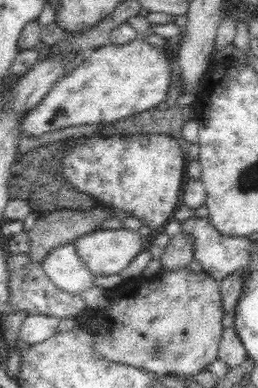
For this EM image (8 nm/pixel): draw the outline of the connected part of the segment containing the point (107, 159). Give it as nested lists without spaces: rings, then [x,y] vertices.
[[[116,134],[116,136],[82,136],[74,138],[72,146],[66,150],[66,154],[60,160],[62,176],[76,190],[89,194],[96,199],[96,204],[113,210],[122,210],[134,216],[155,232],[165,226],[173,218],[178,200],[180,200],[180,188],[183,187],[184,166],[186,158],[184,151],[178,145],[178,138],[165,134]]]

